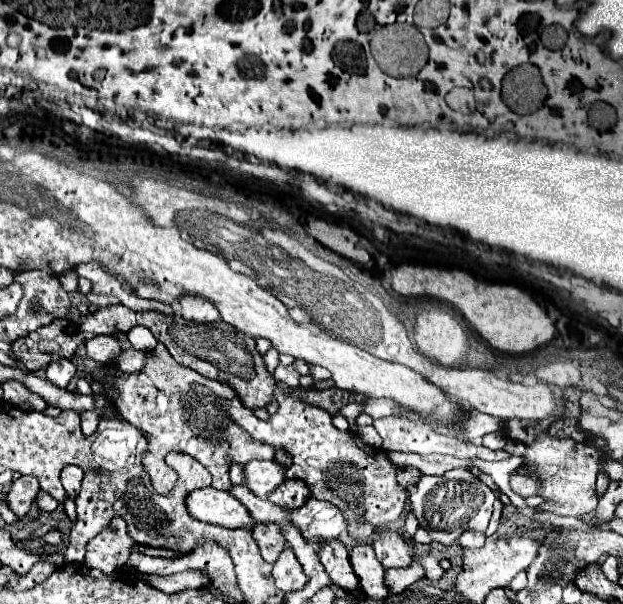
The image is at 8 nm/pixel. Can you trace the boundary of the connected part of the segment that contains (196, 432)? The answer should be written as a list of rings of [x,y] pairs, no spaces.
[[[160,342],[154,350],[146,352],[146,364],[140,372],[124,374],[114,382],[118,390],[118,396],[114,398],[114,408],[118,410],[120,416],[124,416],[138,430],[142,430],[148,442],[146,454],[142,456],[142,466],[150,476],[152,488],[154,488],[154,476],[152,476],[154,456],[164,456],[166,452],[172,452],[172,450],[190,454],[198,462],[202,462],[212,474],[214,478],[212,486],[216,490],[232,488],[232,482],[228,476],[228,470],[232,464],[246,464],[250,460],[274,458],[272,446],[256,442],[246,430],[228,422],[224,412],[218,410],[210,400],[204,400],[204,396],[198,396],[192,388],[194,382],[212,388],[218,398],[238,396],[228,384],[204,378],[198,372],[192,372],[190,368],[176,364],[176,360],[172,360],[172,354]]]

